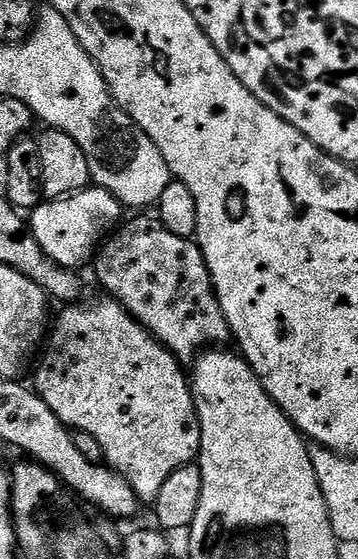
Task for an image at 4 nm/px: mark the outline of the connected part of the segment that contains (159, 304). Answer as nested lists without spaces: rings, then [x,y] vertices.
[[[149,215],[126,220],[100,246],[95,257],[97,277],[105,288],[102,290],[117,300],[156,341],[170,349],[178,361],[196,362],[202,351],[224,346],[231,337],[209,264],[196,240],[171,235],[156,216],[145,216]]]

